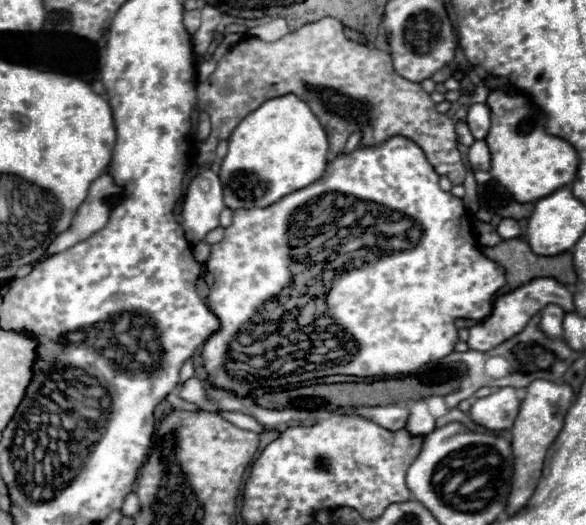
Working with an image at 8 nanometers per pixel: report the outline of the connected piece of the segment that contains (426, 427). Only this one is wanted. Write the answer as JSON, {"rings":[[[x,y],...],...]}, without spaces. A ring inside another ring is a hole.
{"rings":[[[416,401],[412,407],[410,407],[410,417],[408,417],[408,425],[406,429],[410,433],[432,433],[436,429],[436,421],[434,417],[428,413],[426,409],[426,403],[424,401]]]}

